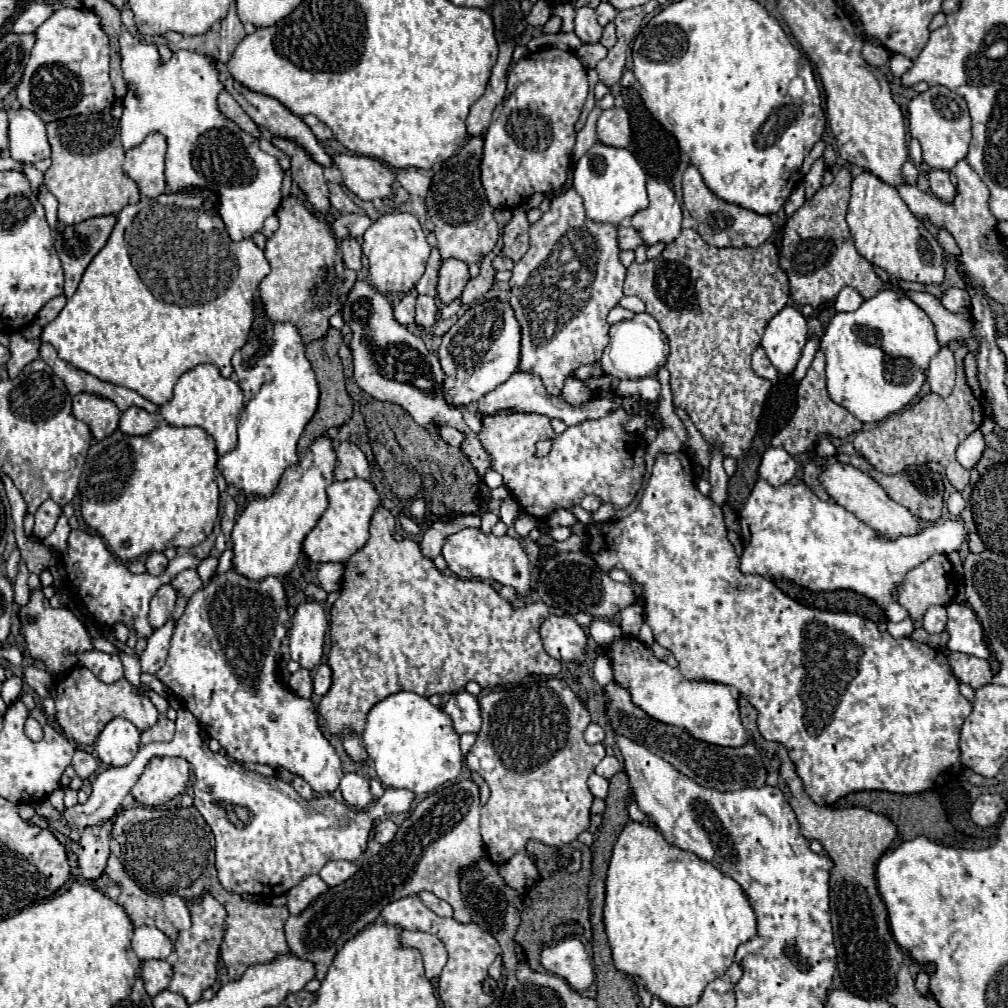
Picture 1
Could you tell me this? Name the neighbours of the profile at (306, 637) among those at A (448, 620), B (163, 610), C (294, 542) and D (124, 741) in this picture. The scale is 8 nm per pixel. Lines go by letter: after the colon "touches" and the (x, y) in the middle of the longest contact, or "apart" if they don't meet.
A: touches (328, 622)
B: apart
C: apart
D: apart

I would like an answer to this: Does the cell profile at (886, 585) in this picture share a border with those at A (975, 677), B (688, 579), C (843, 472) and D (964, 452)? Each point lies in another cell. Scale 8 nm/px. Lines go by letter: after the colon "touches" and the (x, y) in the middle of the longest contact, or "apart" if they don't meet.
A: apart
B: touches (752, 574)
C: touches (871, 527)
D: apart

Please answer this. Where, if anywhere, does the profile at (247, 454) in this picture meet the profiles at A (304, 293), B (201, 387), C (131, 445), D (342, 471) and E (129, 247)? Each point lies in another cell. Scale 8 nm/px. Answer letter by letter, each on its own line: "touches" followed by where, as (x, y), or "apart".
A: touches (291, 323)
B: touches (236, 441)
C: touches (216, 464)
D: apart
E: touches (236, 351)

